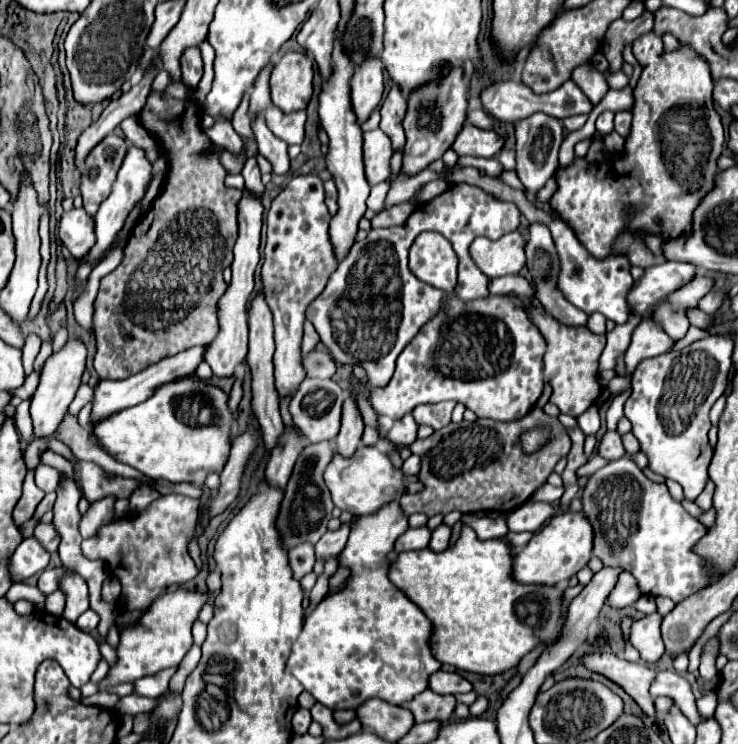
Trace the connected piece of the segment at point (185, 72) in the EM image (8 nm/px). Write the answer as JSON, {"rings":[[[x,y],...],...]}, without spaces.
{"rings":[[[190,47],[182,53],[180,57],[180,65],[182,65],[182,83],[190,89],[194,89],[200,83],[202,77],[202,57],[200,57],[200,49],[198,47]]]}

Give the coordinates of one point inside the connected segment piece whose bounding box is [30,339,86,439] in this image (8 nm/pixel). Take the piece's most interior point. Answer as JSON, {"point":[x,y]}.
{"point":[60,379]}

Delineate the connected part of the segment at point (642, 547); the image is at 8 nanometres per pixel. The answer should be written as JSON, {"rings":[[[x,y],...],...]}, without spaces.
{"rings":[[[628,457],[610,461],[594,475],[590,475],[580,499],[584,505],[582,513],[594,529],[594,557],[598,557],[604,567],[614,567],[632,573],[638,581],[638,589],[642,595],[668,597],[674,603],[680,603],[700,591],[706,585],[706,579],[710,579],[708,573],[704,573],[702,559],[692,553],[692,545],[696,545],[696,541],[706,533],[706,527],[672,499],[664,483],[654,483],[644,477],[640,467],[636,467],[636,463]]]}

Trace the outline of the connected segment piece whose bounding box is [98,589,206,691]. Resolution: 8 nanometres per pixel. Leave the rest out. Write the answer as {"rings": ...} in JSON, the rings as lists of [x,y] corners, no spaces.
{"rings":[[[176,589],[174,593],[164,593],[162,597],[158,597],[154,605],[150,605],[150,609],[138,619],[138,623],[126,627],[120,633],[120,643],[116,647],[116,663],[98,683],[98,691],[106,691],[108,687],[120,683],[134,683],[144,675],[154,675],[166,667],[176,667],[192,647],[190,627],[198,619],[198,611],[204,603],[204,593],[186,589]]]}

